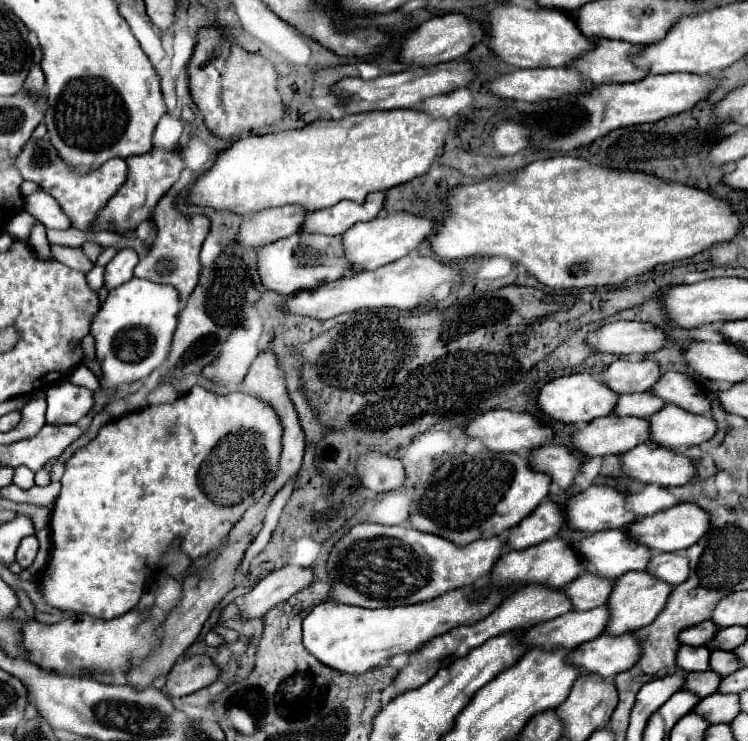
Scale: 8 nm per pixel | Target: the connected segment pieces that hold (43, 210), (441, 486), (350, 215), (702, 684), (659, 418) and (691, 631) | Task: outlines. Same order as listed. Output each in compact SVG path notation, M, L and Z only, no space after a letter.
M38 187L32 195L24 197L24 211L34 215L48 229L68 229L70 227L70 221L62 213L58 201L52 195L48 195L42 187Z
M488 449L474 455L462 453L438 463L428 487L420 485L412 489L408 523L418 531L440 535L462 547L478 539L498 537L518 525L548 495L548 487L550 477L532 471L524 455L494 453Z
M370 193L364 203L340 201L332 209L320 209L320 213L308 213L298 233L322 233L342 235L358 221L374 219L384 205L384 193Z
M710 669L704 671L704 673L686 673L682 689L690 691L690 693L694 693L698 697L708 697L708 695L718 691L720 679L722 677L718 673L712 673Z
M672 403L656 411L648 421L650 441L666 449L700 445L716 433L716 421L712 417L684 413Z
M702 621L698 625L692 625L688 629L682 629L678 633L678 641L684 645L694 645L700 647L704 645L708 639L712 639L712 633L716 633L716 625L712 625L712 621Z

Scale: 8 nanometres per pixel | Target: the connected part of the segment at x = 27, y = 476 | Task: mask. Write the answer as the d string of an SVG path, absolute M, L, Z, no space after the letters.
M18 467L14 473L14 485L18 485L20 489L34 487L34 473L28 467Z

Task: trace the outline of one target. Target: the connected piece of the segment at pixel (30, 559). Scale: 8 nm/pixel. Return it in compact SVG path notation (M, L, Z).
M34 535L24 537L24 539L20 541L18 551L16 551L16 561L18 561L24 569L28 569L28 567L34 563L36 551L38 551L38 539L36 539Z

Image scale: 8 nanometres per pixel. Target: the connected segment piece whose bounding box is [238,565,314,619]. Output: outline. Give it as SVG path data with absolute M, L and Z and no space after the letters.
M286 565L272 575L264 577L248 595L238 601L240 617L244 619L256 619L262 617L272 605L286 601L290 595L302 591L312 581L312 569Z

